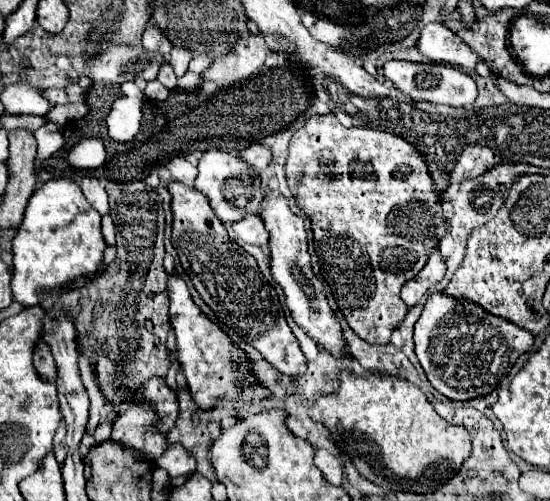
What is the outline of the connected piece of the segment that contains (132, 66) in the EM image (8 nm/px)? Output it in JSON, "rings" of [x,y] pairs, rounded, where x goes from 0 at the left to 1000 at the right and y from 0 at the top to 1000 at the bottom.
{"rings":[[[200,90],[200,102],[167,114],[156,122],[160,130],[160,154],[167,158],[167,166],[229,166],[240,162],[247,154],[276,162],[287,150],[291,138],[291,122],[265,122],[269,102],[262,98],[236,98],[236,94],[222,94],[222,90]]]}

